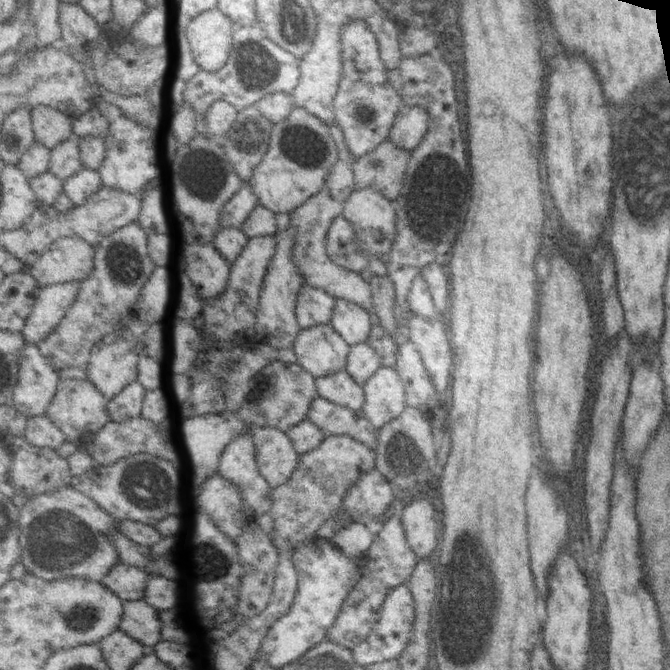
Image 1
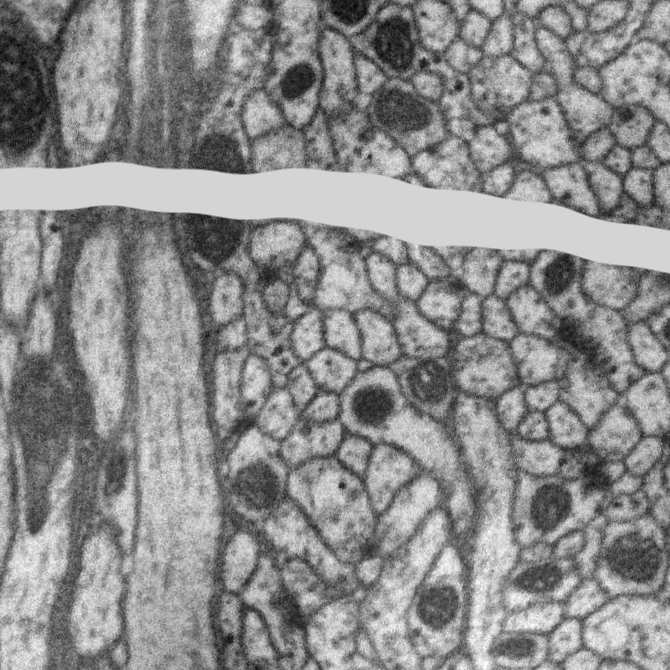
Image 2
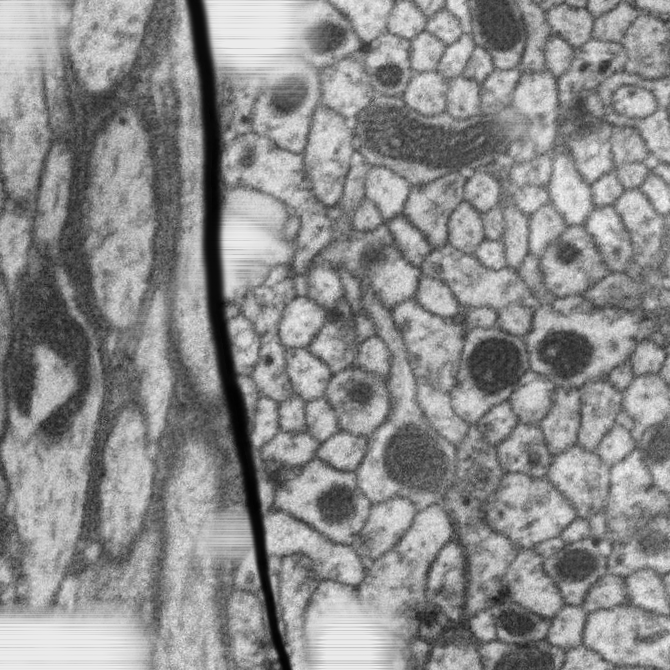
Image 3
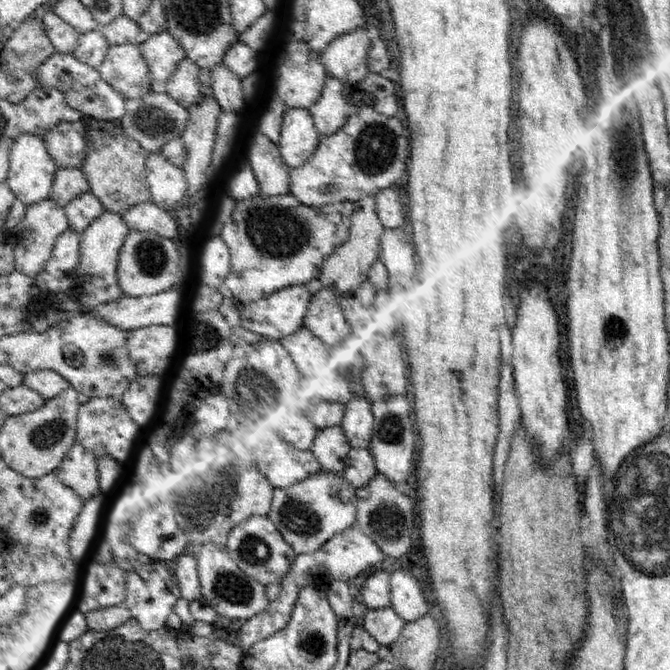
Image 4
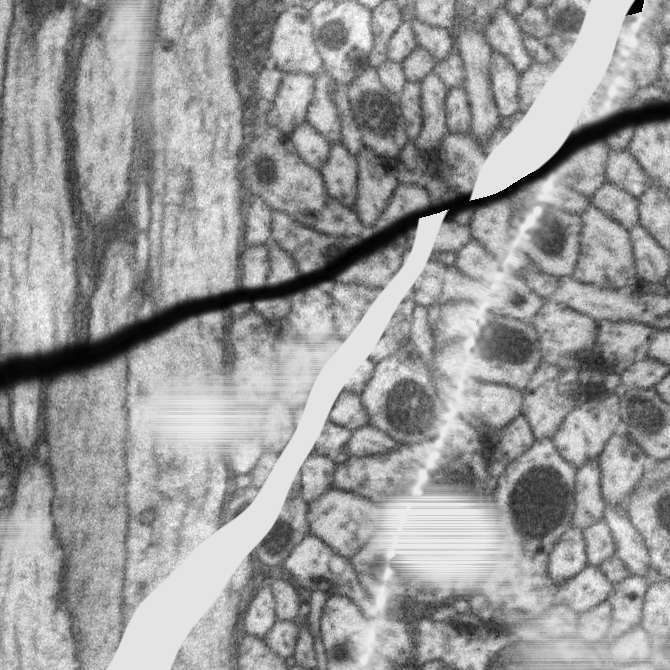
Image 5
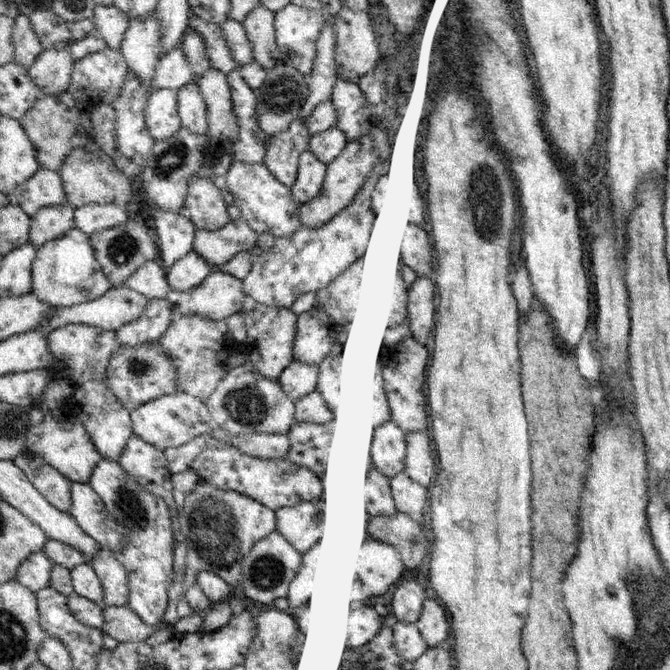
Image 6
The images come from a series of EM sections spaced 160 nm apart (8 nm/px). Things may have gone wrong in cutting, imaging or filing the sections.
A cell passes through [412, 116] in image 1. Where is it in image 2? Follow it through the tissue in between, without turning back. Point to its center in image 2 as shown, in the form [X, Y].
[261, 116]

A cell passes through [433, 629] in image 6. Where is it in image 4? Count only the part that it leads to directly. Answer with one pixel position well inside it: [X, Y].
[407, 600]

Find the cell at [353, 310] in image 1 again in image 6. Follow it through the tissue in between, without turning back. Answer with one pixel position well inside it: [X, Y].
[316, 334]

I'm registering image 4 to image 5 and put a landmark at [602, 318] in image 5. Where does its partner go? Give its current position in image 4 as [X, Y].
[103, 335]

